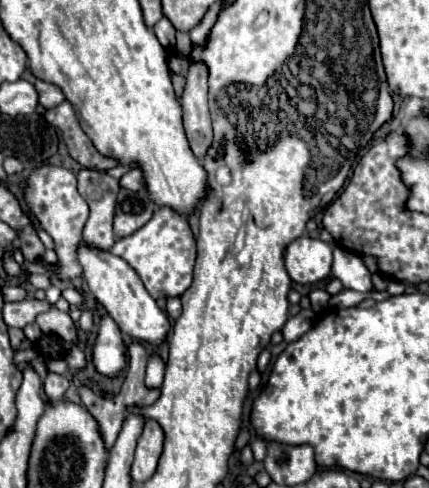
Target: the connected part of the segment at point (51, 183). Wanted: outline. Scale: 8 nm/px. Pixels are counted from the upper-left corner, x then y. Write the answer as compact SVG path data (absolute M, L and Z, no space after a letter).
M46 165L34 171L28 179L26 187L26 203L40 223L40 227L54 239L56 243L56 255L58 255L58 269L56 275L60 279L74 279L82 275L82 267L76 257L76 245L82 239L82 229L88 219L88 205L86 201L78 195L76 191L76 177L64 169L64 167L54 167Z

